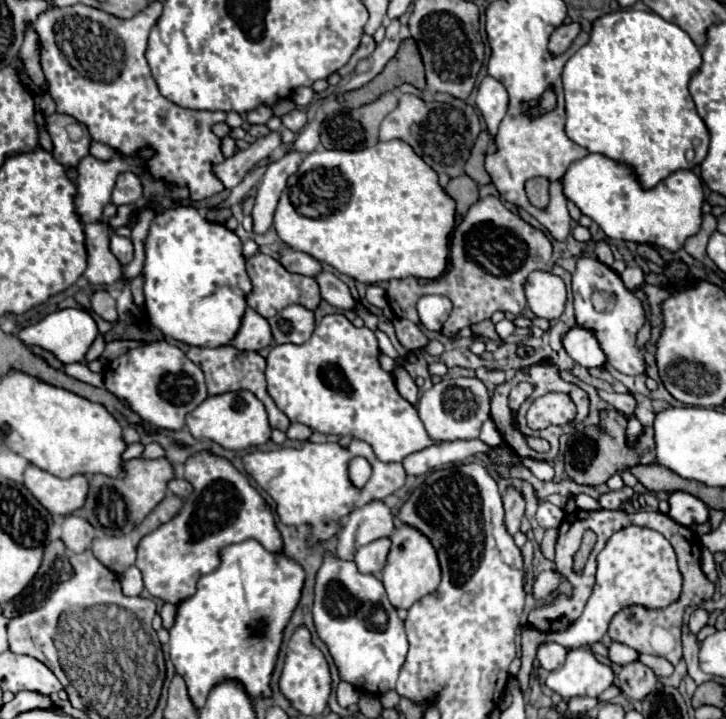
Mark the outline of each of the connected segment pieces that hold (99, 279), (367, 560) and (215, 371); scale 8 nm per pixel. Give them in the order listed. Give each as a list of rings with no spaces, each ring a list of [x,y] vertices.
[[[105,222],[85,224],[85,248],[87,248],[87,268],[83,278],[93,286],[111,286],[121,278],[123,266],[109,250],[111,230]]]
[[[377,538],[359,548],[355,554],[355,564],[365,574],[379,574],[385,566],[385,556],[389,554],[389,538]]]
[[[225,344],[225,346],[219,346],[219,348],[193,348],[191,346],[187,350],[187,356],[189,356],[189,360],[193,360],[193,364],[197,364],[203,370],[205,382],[207,382],[207,390],[209,390],[211,396],[245,388],[245,390],[253,392],[265,404],[271,428],[277,428],[281,432],[285,432],[289,428],[289,418],[275,406],[275,402],[267,394],[267,386],[265,386],[265,358],[263,356],[259,356],[257,352],[239,354],[239,350],[233,348],[231,344]]]

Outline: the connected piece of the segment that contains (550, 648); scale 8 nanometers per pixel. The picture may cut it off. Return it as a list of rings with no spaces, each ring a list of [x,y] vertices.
[[[543,642],[537,648],[537,656],[535,658],[537,658],[541,668],[555,670],[555,668],[559,668],[565,662],[565,656],[567,656],[567,648],[563,648],[561,644],[557,644],[557,642]]]

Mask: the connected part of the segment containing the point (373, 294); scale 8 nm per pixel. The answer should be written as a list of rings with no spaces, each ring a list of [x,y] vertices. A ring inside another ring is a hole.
[[[367,286],[367,294],[365,294],[365,300],[377,308],[385,308],[387,306],[387,300],[385,300],[385,290],[381,286]]]

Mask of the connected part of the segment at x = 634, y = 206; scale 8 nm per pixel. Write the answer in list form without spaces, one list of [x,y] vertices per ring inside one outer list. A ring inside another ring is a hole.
[[[587,154],[585,160],[569,166],[563,178],[563,192],[583,214],[597,222],[611,240],[653,244],[675,252],[701,228],[703,190],[701,180],[691,170],[677,170],[657,186],[643,188],[631,166],[603,154]]]

